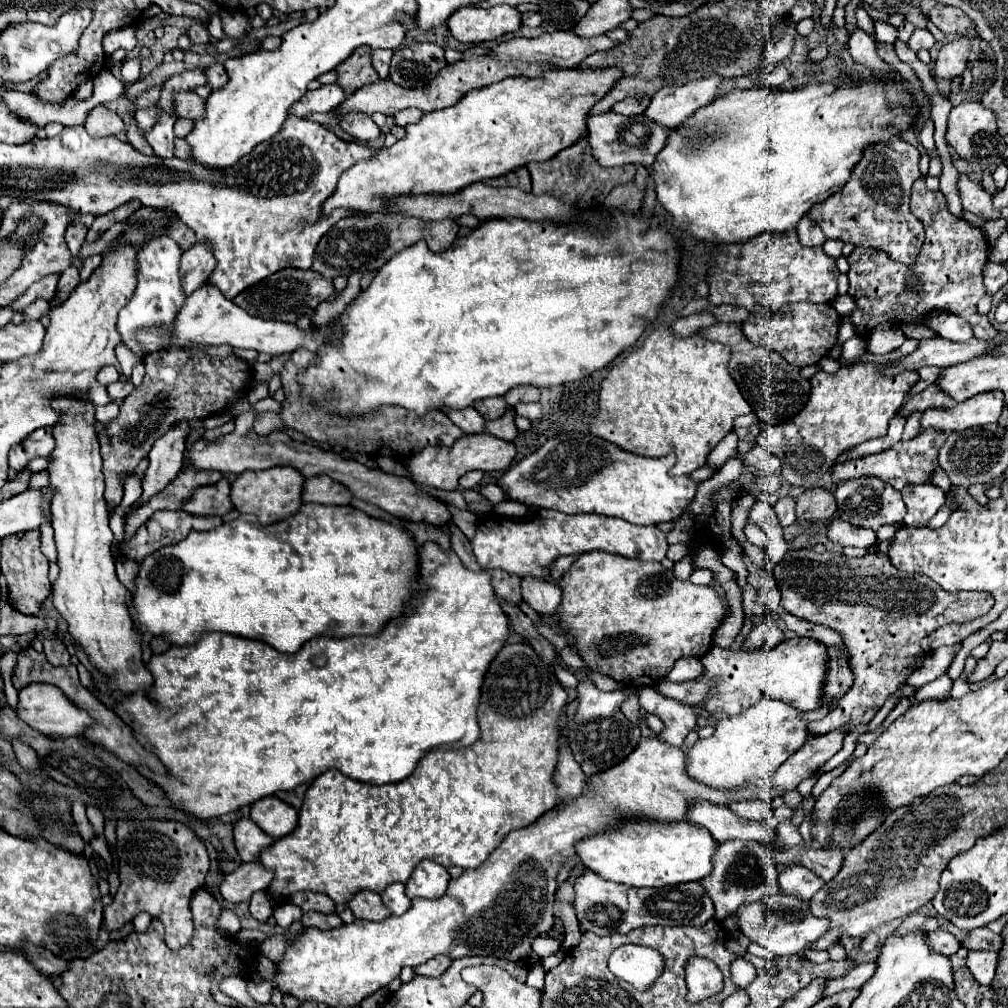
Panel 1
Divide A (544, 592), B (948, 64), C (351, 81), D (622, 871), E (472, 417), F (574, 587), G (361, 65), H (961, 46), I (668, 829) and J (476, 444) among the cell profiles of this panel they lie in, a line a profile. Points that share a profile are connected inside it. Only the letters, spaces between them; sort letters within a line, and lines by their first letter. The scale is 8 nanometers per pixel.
A
B H
C G
D I
E
F
J

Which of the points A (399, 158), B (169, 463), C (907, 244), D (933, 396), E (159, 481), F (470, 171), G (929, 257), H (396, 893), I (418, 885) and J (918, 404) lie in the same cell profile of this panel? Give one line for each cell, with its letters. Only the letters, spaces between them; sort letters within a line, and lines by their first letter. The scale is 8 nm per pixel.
A F
B E
C
D J
G
H
I

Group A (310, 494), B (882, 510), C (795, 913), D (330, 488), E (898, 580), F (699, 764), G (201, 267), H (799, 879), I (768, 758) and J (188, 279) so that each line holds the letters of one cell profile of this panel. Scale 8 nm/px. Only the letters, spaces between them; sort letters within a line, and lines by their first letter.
A D
B
C
E
F I
G J
H

